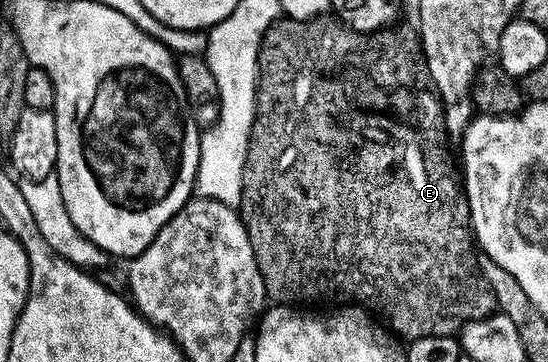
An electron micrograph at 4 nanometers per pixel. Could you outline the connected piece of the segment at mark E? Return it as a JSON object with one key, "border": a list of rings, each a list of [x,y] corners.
{"border":[[[287,16],[281,17],[273,22],[272,27],[264,34],[264,39],[258,52],[256,61],[256,115],[254,124],[250,132],[248,141],[248,151],[244,161],[244,175],[242,176],[242,196],[238,213],[244,222],[244,227],[250,240],[250,248],[254,252],[254,260],[258,264],[258,272],[262,272],[264,277],[264,292],[269,299],[275,300],[280,304],[316,304],[312,302],[353,302],[353,307],[363,308],[369,315],[375,316],[393,335],[399,336],[404,340],[421,338],[422,336],[442,336],[450,334],[459,335],[464,327],[469,326],[471,322],[477,322],[483,318],[490,317],[491,314],[497,313],[496,297],[486,284],[486,280],[480,271],[477,251],[474,249],[473,231],[469,221],[468,201],[461,183],[458,181],[458,174],[452,171],[452,158],[448,155],[448,145],[450,139],[447,130],[444,129],[444,106],[440,102],[440,97],[436,95],[436,87],[432,84],[430,68],[426,64],[424,50],[420,47],[420,39],[417,31],[396,30],[397,28],[385,28],[377,30],[375,34],[363,34],[354,28],[350,28],[345,22],[340,21],[335,16],[321,16],[318,18],[307,18],[306,20],[294,20]]]}

